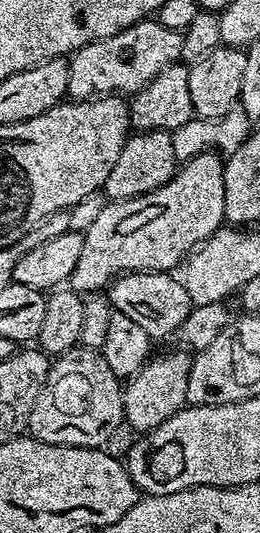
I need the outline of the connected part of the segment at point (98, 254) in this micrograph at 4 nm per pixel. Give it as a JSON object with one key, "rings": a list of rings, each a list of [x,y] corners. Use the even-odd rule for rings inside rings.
{"rings":[[[217,152],[201,153],[185,162],[164,187],[132,199],[107,200],[92,225],[82,233],[84,247],[70,276],[69,288],[82,295],[94,295],[124,273],[177,270],[203,241],[223,228],[223,164]]]}

